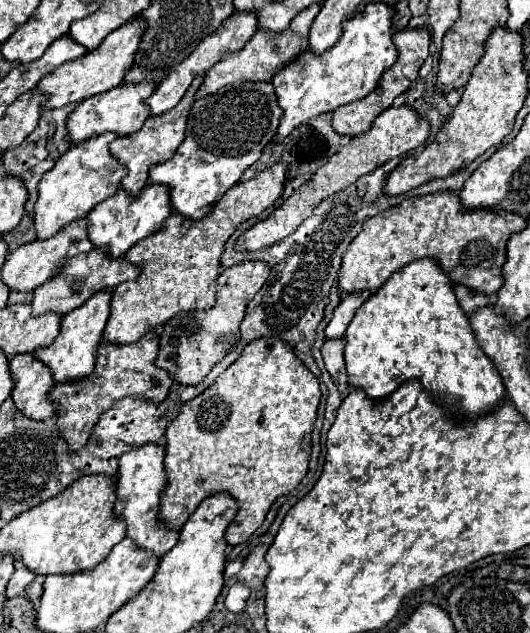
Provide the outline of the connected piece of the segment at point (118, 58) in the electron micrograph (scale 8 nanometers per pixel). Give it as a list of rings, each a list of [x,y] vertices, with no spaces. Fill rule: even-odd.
[[[131,20],[125,26],[117,28],[113,34],[109,34],[109,38],[105,38],[105,42],[101,42],[101,46],[97,50],[89,52],[83,58],[77,58],[73,62],[67,62],[67,64],[61,64],[59,68],[55,68],[49,76],[45,76],[37,84],[37,92],[49,94],[47,102],[43,102],[41,108],[43,110],[63,108],[67,104],[77,104],[77,102],[87,100],[95,94],[117,88],[123,82],[127,68],[133,64],[133,56],[139,48],[139,40],[141,40],[141,28],[143,28],[141,22]]]

